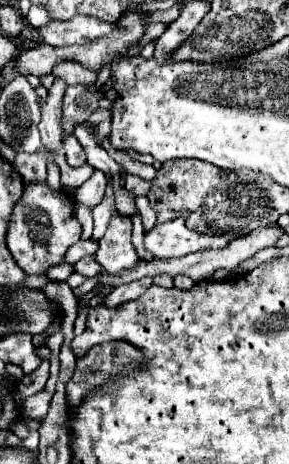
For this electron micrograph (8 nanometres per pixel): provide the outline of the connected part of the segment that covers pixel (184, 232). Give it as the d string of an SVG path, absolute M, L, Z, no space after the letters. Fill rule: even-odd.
M176 218L166 224L156 224L144 236L146 250L156 258L182 258L194 252L216 250L228 246L228 240L222 236L208 236L186 228L182 218Z

